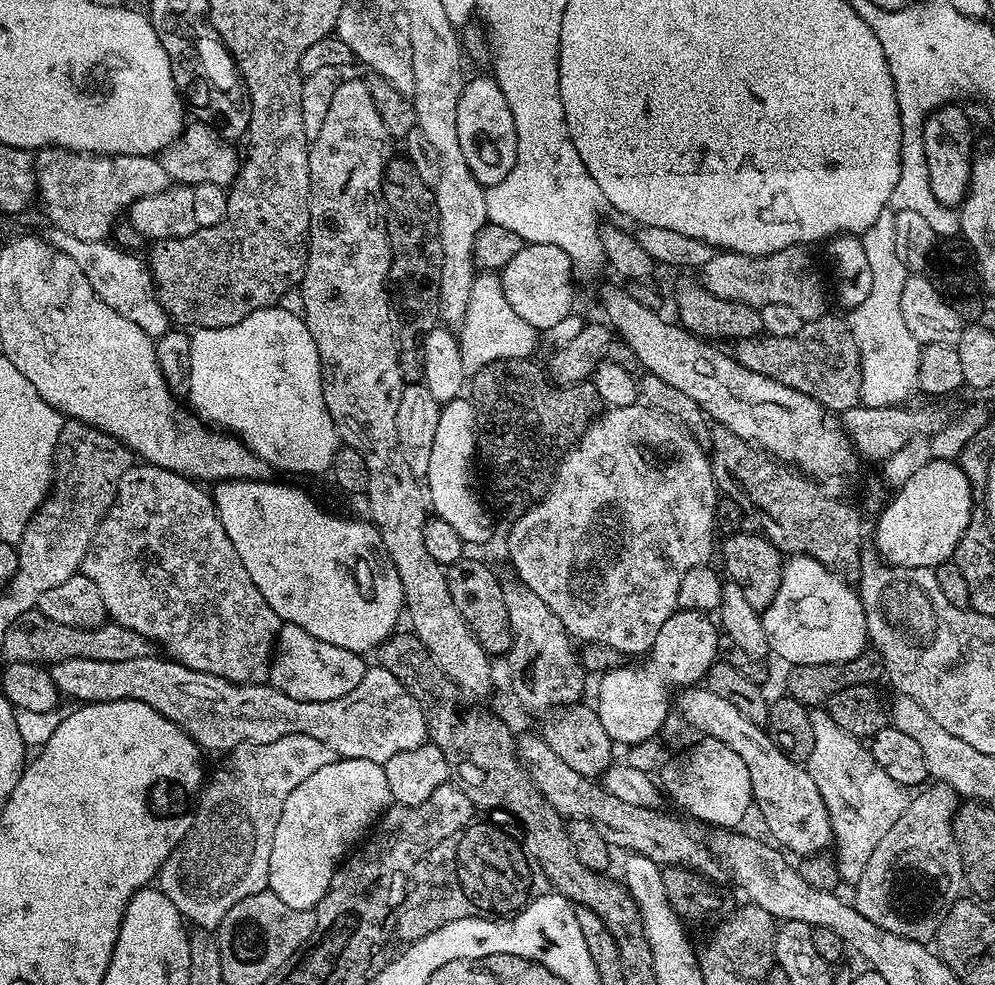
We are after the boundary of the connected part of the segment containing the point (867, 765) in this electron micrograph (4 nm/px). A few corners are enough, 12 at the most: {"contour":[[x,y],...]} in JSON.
{"contour":[[811,709],[806,767],[841,881],[862,878],[910,792]]}

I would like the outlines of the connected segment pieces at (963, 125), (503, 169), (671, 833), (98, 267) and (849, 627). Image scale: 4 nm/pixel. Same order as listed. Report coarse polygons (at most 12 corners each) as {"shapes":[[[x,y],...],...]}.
{"shapes":[[[949,102],[924,121],[930,190],[942,204],[968,195],[972,124]],[[491,75],[458,98],[458,142],[479,184],[514,166],[516,123]],[[543,735],[516,755],[560,816],[613,849],[712,878],[718,861],[662,810],[614,798]],[[57,228],[94,294],[150,337],[170,330],[141,257]],[[809,556],[785,563],[763,609],[788,666],[870,644],[859,591]]]}

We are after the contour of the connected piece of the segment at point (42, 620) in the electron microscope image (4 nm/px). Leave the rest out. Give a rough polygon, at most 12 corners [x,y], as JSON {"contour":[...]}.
{"contour":[[22,614],[4,660],[51,666],[66,658],[126,662],[150,642],[126,626],[62,626]]}

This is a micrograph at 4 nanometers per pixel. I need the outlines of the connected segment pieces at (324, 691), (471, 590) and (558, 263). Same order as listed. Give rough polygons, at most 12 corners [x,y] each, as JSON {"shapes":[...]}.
{"shapes":[[[281,623],[270,683],[330,702],[362,682],[361,653]],[[480,560],[447,565],[450,598],[489,657],[512,645],[502,580]],[[527,244],[501,269],[506,302],[538,332],[573,313],[558,246]]]}

